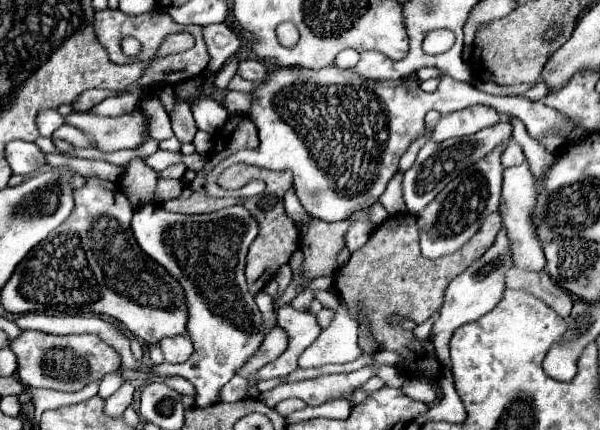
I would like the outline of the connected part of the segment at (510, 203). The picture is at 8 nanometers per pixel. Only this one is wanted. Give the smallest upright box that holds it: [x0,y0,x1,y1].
[500,163,546,271]

